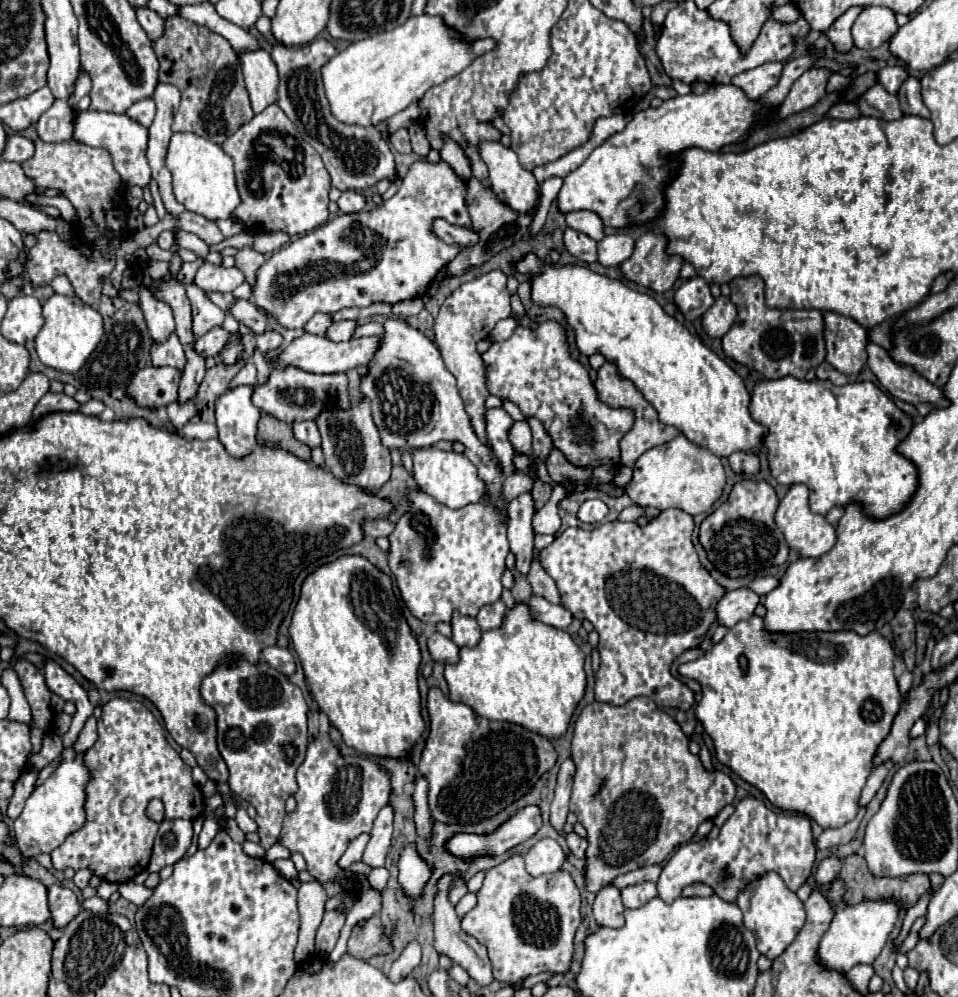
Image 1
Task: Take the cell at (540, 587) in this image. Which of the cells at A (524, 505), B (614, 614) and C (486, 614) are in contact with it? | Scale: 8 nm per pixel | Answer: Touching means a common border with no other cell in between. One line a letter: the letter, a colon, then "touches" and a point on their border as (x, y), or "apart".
A: touches (530, 562)
B: touches (549, 576)
C: apart

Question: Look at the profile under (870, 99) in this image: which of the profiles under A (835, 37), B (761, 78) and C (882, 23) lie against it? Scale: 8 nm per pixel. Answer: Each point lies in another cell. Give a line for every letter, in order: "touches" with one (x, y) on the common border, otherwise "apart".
A: apart
B: apart
C: apart

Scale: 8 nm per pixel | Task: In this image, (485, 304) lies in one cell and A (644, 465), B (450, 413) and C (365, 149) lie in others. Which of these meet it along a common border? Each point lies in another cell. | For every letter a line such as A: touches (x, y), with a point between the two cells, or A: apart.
A: apart
B: touches (458, 393)
C: apart

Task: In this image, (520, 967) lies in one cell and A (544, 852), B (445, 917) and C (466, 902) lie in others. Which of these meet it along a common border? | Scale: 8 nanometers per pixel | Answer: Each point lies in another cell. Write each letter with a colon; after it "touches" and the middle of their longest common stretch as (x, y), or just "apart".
A: touches (540, 874)
B: touches (481, 944)
C: touches (472, 908)

